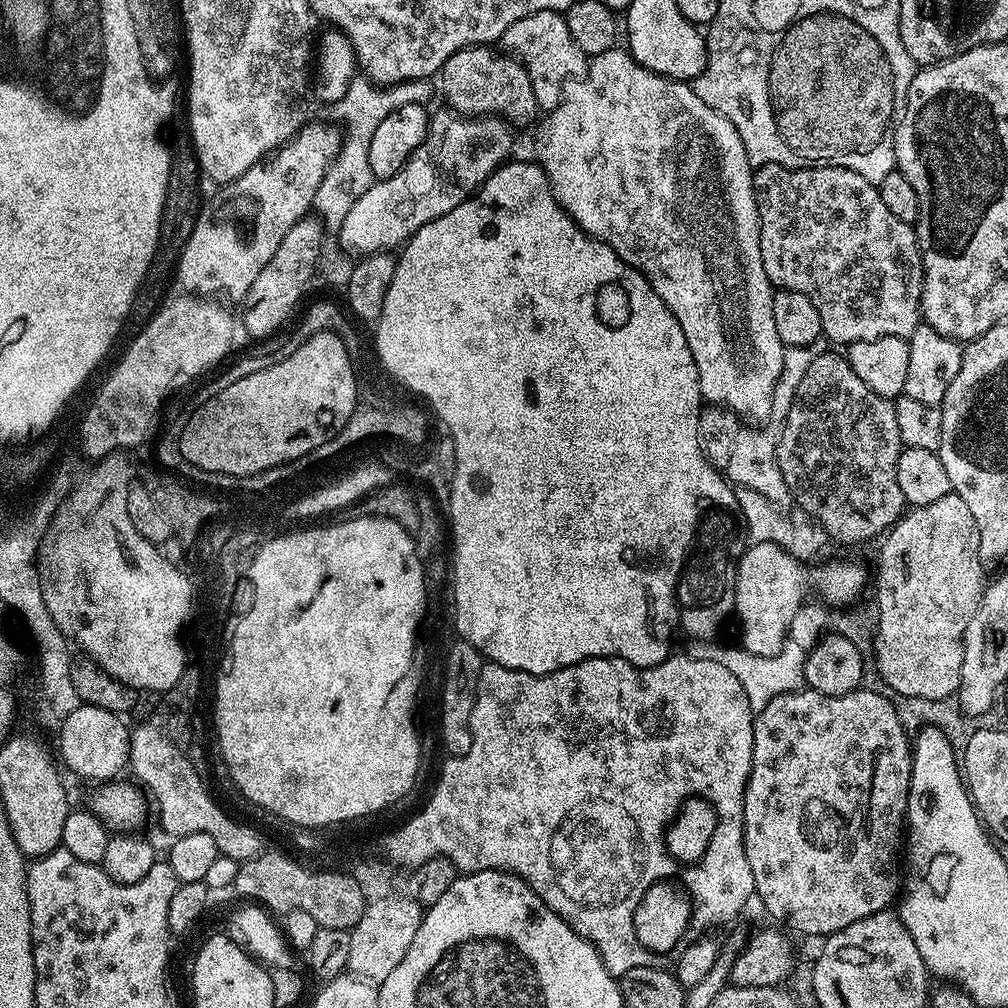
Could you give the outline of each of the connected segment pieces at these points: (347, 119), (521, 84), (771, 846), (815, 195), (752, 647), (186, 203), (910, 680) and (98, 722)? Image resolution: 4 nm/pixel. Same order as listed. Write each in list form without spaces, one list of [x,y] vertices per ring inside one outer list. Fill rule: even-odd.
[[[357,74],[353,76],[344,97],[331,105],[333,114],[337,116],[335,119],[342,125],[340,153],[326,170],[314,205],[315,215],[321,217],[329,229],[339,229],[346,214],[350,214],[350,209],[354,207],[354,202],[358,202],[358,198],[362,198],[374,182],[370,170],[370,138],[374,138],[374,130],[378,130],[378,122],[382,122],[382,118],[398,106],[428,102],[432,96],[432,84],[431,79],[426,79],[403,80],[400,84],[381,86],[372,83],[367,76]]]
[[[473,46],[456,52],[438,73],[438,84],[444,87],[447,107],[469,118],[503,116],[509,124],[528,124],[538,116],[530,74],[511,54],[492,46]]]
[[[799,690],[774,698],[764,710],[755,713],[752,769],[744,791],[746,862],[750,862],[754,874],[758,900],[760,896],[765,910],[793,933],[827,938],[872,912],[885,911],[891,905],[888,903],[897,899],[902,880],[876,878],[874,872],[858,870],[846,862],[848,836],[856,832],[860,816],[872,816],[872,806],[864,806],[866,792],[874,792],[876,774],[870,774],[872,744],[882,740],[882,734],[896,728],[899,721],[895,703],[883,694],[880,690],[857,690],[845,696],[827,696]]]
[[[762,164],[755,169],[752,177],[752,185],[756,191],[758,202],[758,214],[760,215],[760,249],[762,250],[762,262],[766,266],[766,278],[772,283],[773,289],[794,290],[806,294],[810,302],[818,310],[818,318],[822,318],[824,327],[823,335],[829,336],[836,344],[847,346],[854,342],[866,342],[874,338],[886,338],[887,336],[910,337],[916,327],[922,323],[920,314],[920,295],[924,285],[924,267],[920,257],[920,247],[913,225],[902,222],[902,218],[896,217],[882,202],[882,194],[879,187],[871,184],[862,174],[858,174],[849,168],[788,168],[784,164]]]
[[[770,542],[751,544],[736,563],[734,616],[740,619],[742,648],[754,656],[772,656],[782,650],[794,614],[809,599],[808,572],[786,549]]]
[[[188,132],[178,134],[172,142],[170,151],[172,153],[171,172],[168,179],[167,200],[164,203],[163,222],[160,227],[159,248],[151,267],[148,268],[147,278],[140,284],[140,289],[134,298],[134,302],[131,303],[131,308],[125,320],[125,331],[129,331],[128,334],[132,336],[140,333],[152,320],[157,309],[161,307],[164,292],[162,282],[168,276],[171,277],[173,266],[179,261],[180,253],[183,252],[184,246],[196,225],[202,204],[198,188],[200,180],[202,181],[202,173],[197,162],[195,149],[191,146],[191,135]]]
[[[950,491],[946,498],[930,502],[930,506],[905,511],[883,540],[880,565],[876,572],[874,568],[874,605],[878,608],[875,670],[883,687],[893,688],[897,697],[955,697],[962,674],[964,631],[986,587],[974,517],[964,508],[962,498]]]
[[[79,704],[73,713],[63,717],[59,721],[60,752],[58,748],[58,756],[63,767],[65,769],[68,767],[74,775],[81,776],[84,780],[96,780],[92,782],[115,781],[119,777],[116,775],[128,768],[128,755],[130,754],[130,728],[129,725],[124,725],[120,720],[123,719],[117,713],[102,710],[102,706],[90,706],[89,704]]]

